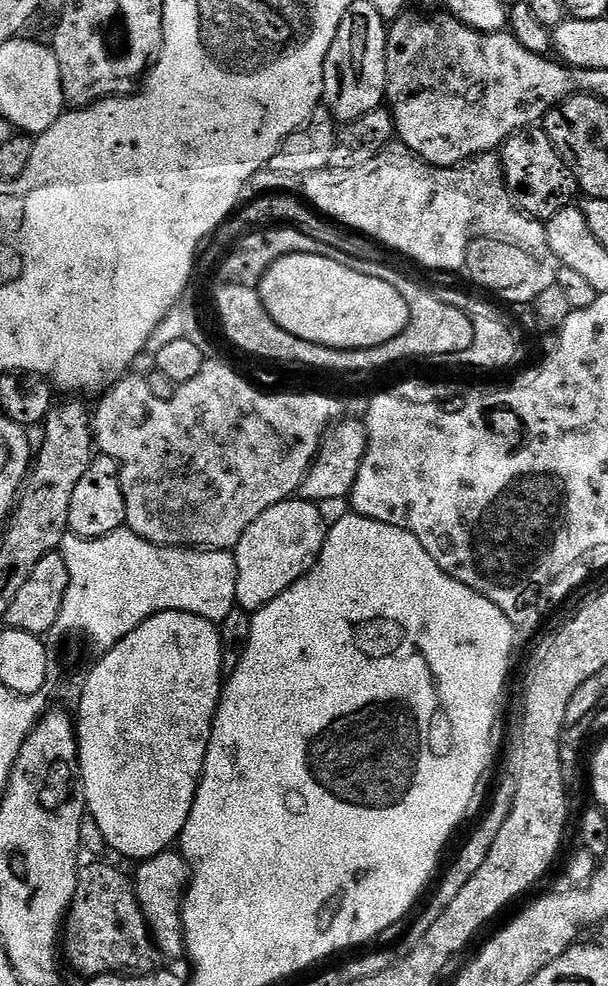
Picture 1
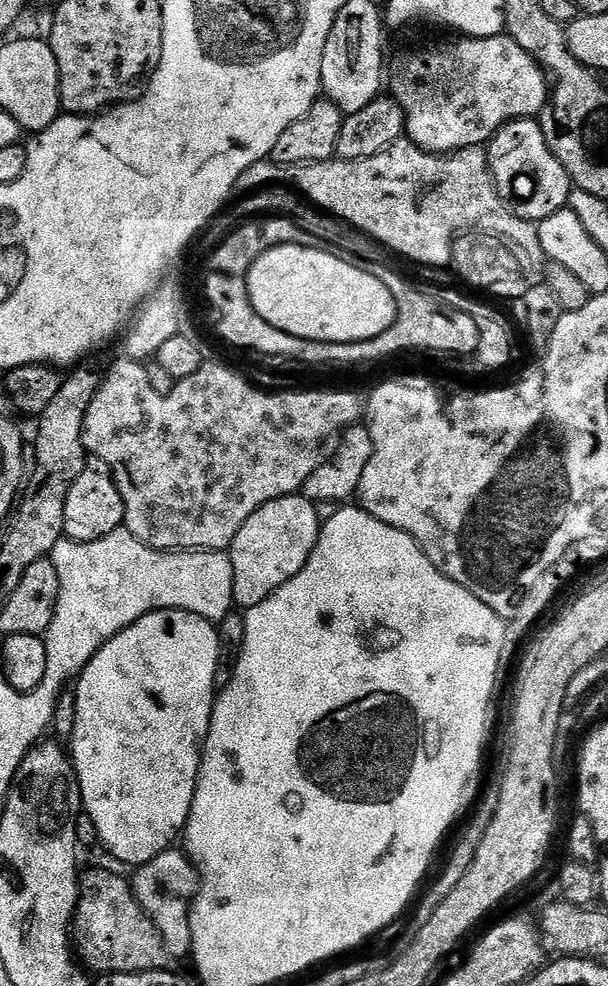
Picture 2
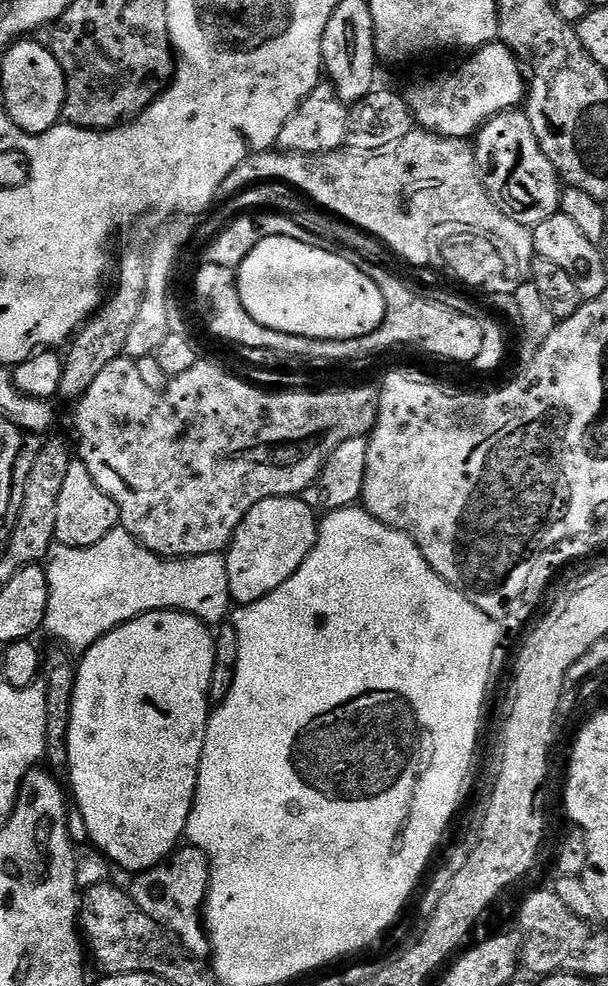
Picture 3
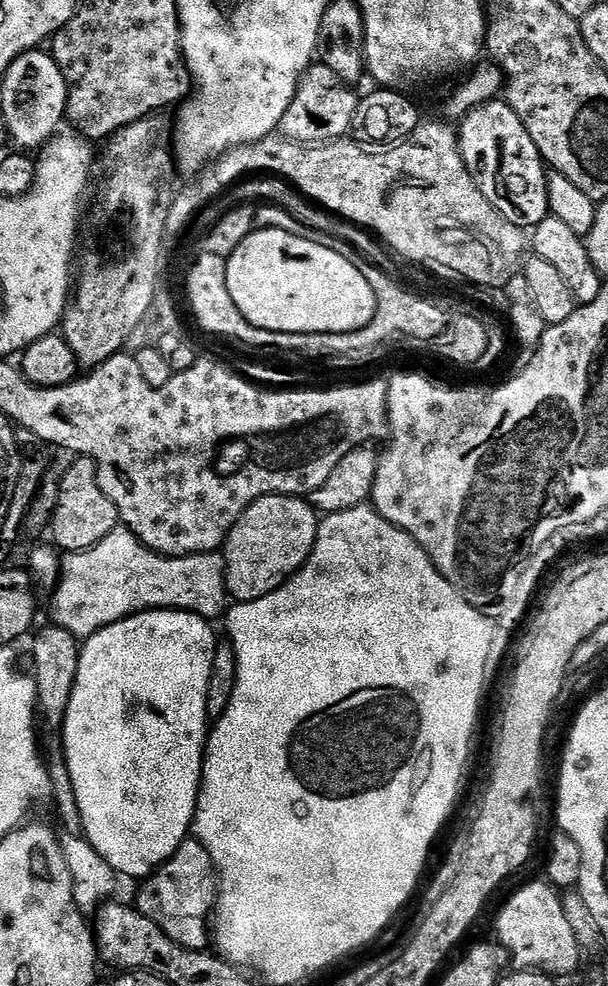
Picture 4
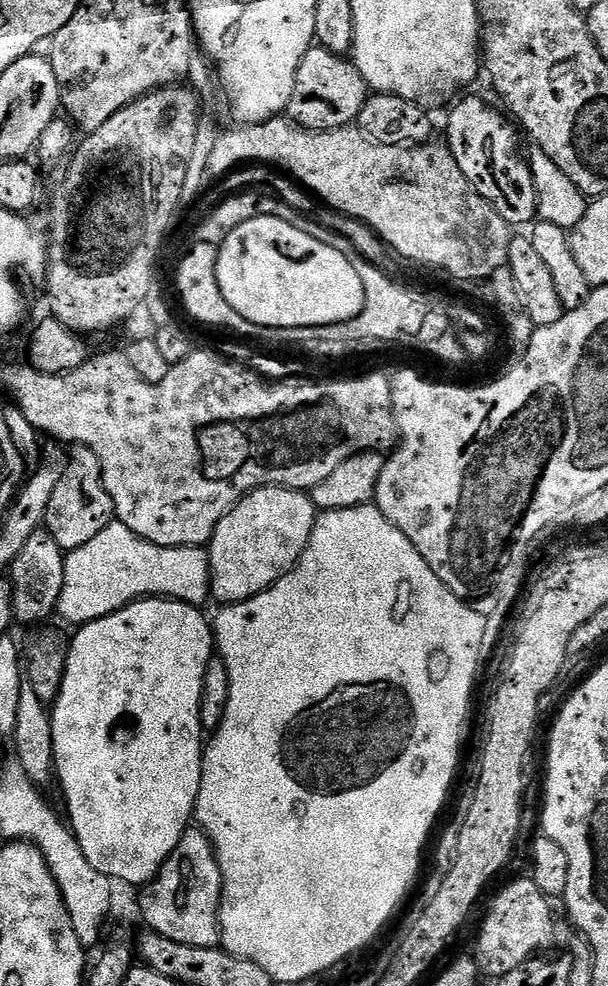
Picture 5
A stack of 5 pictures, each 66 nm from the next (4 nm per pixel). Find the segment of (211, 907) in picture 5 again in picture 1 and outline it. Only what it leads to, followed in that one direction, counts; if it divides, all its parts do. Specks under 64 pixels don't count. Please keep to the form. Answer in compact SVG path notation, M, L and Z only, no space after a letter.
M179 851L159 852L154 858L143 861L135 869L134 883L140 909L148 923L148 933L156 944L156 951L168 960L184 960L184 898L190 883L188 864Z

